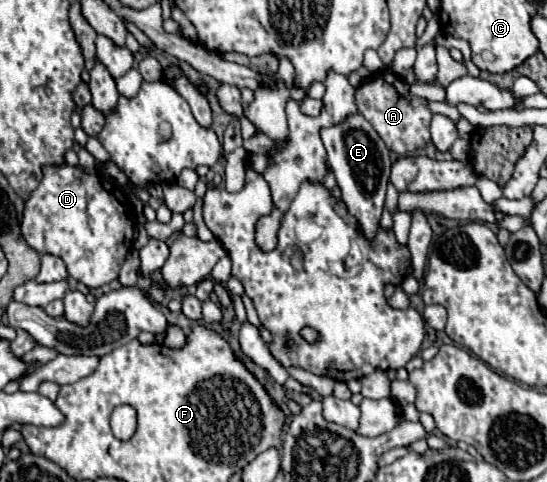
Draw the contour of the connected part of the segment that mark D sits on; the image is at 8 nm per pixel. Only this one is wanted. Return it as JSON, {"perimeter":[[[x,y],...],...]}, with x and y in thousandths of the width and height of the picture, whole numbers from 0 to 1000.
{"perimeter":[[[126,340],[82,344],[75,382],[46,419],[38,481],[42,481],[46,502],[60,519],[112,531],[122,548],[130,577],[152,585],[163,598],[181,598],[218,573],[221,548],[243,510],[243,502],[239,502],[247,490],[243,436],[236,440],[229,407],[218,407],[218,411],[207,407],[207,382],[188,373],[185,365],[166,365],[152,349],[144,349],[144,344],[133,349]]]}

